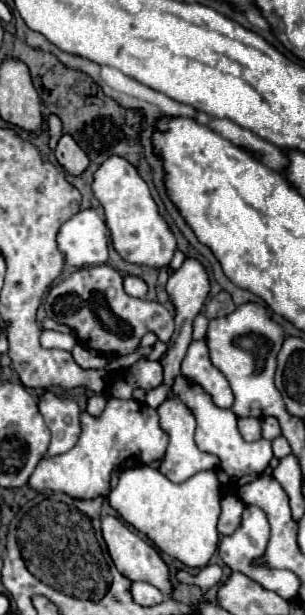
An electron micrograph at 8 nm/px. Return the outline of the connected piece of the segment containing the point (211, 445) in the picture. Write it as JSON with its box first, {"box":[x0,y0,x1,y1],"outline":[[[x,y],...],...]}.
{"box":[171,376,273,490],"outline":[[[177,376],[173,380],[171,386],[173,396],[177,396],[195,416],[197,420],[197,428],[195,428],[195,444],[199,450],[215,454],[219,458],[219,468],[217,468],[217,478],[219,482],[229,488],[229,490],[237,490],[253,480],[257,480],[265,468],[269,466],[269,460],[273,458],[273,450],[271,450],[271,440],[257,440],[257,442],[245,442],[237,430],[237,416],[227,410],[227,408],[219,408],[211,396],[195,382],[187,380],[185,376]]]}

